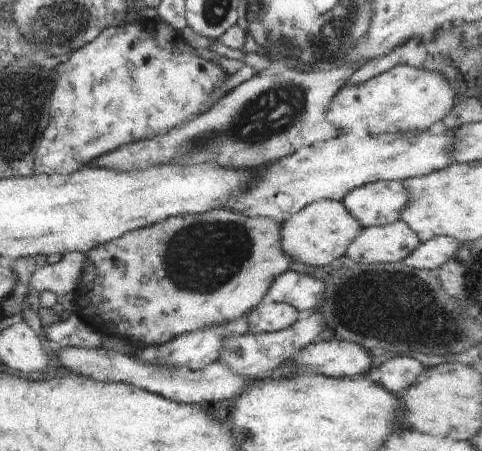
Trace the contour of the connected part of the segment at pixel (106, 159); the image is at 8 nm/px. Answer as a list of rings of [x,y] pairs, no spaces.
[[[272,61],[268,68],[226,92],[216,105],[187,124],[164,135],[118,146],[117,150],[98,156],[88,166],[133,172],[162,164],[185,169],[210,162],[222,168],[262,170],[300,148],[332,140],[341,134],[328,122],[328,108],[356,68],[358,64],[336,65],[324,70],[297,69],[284,61]]]

